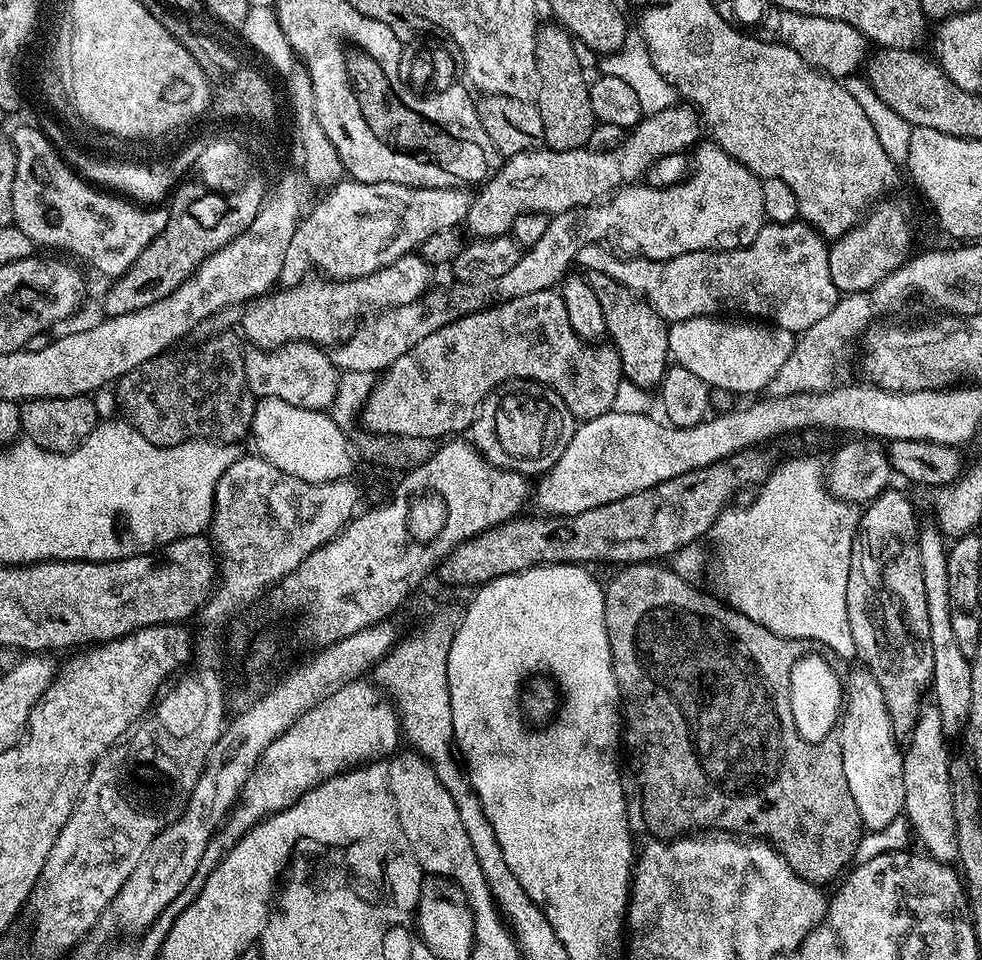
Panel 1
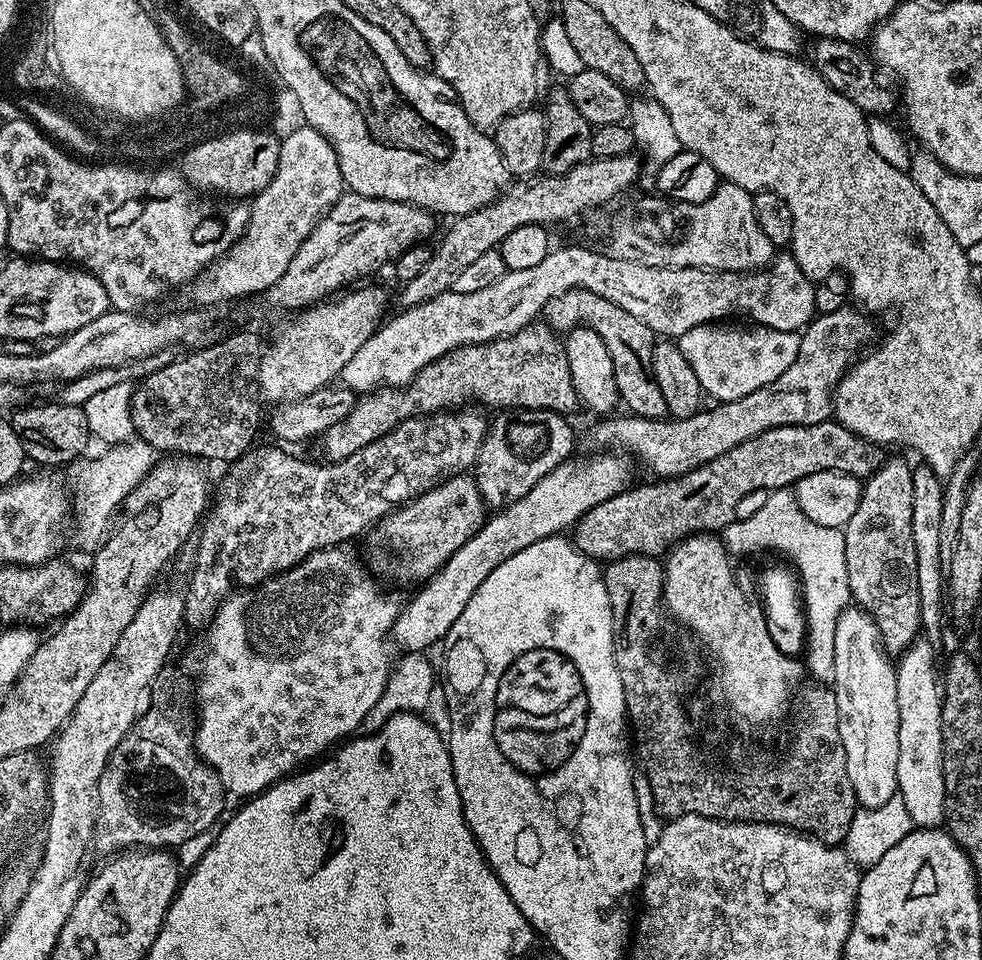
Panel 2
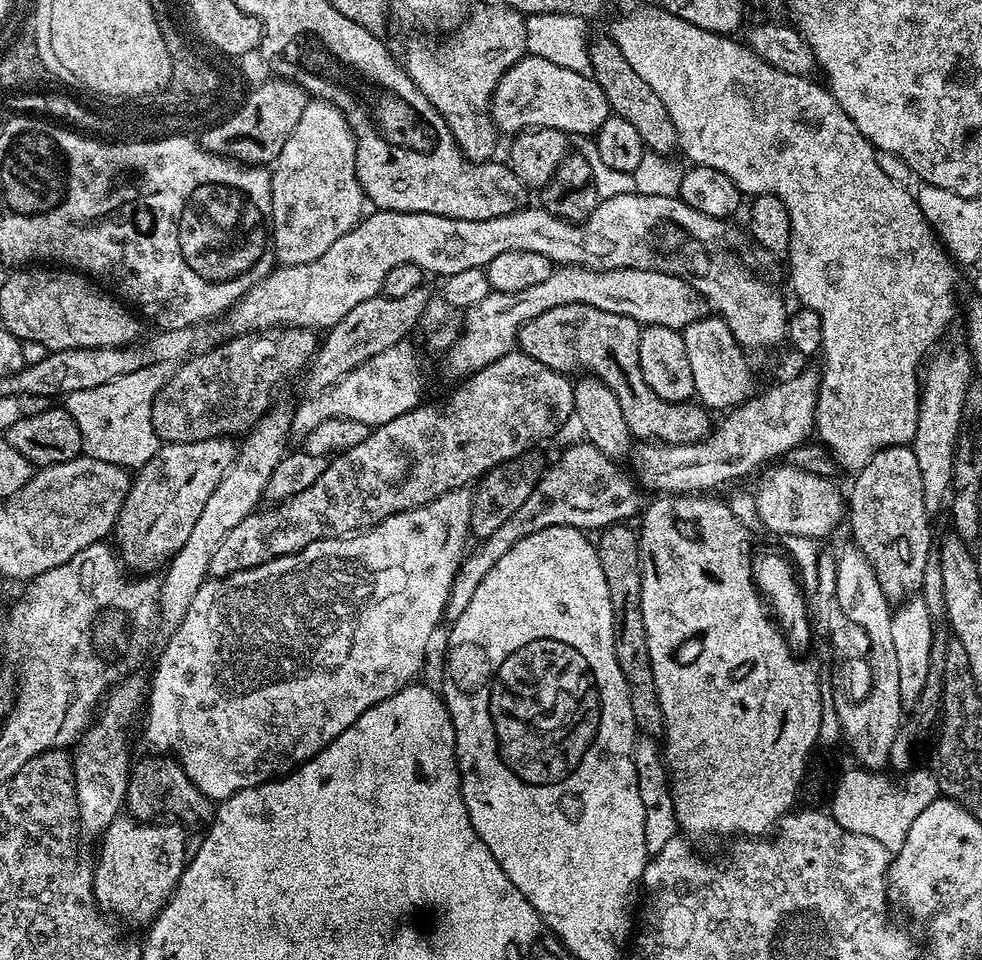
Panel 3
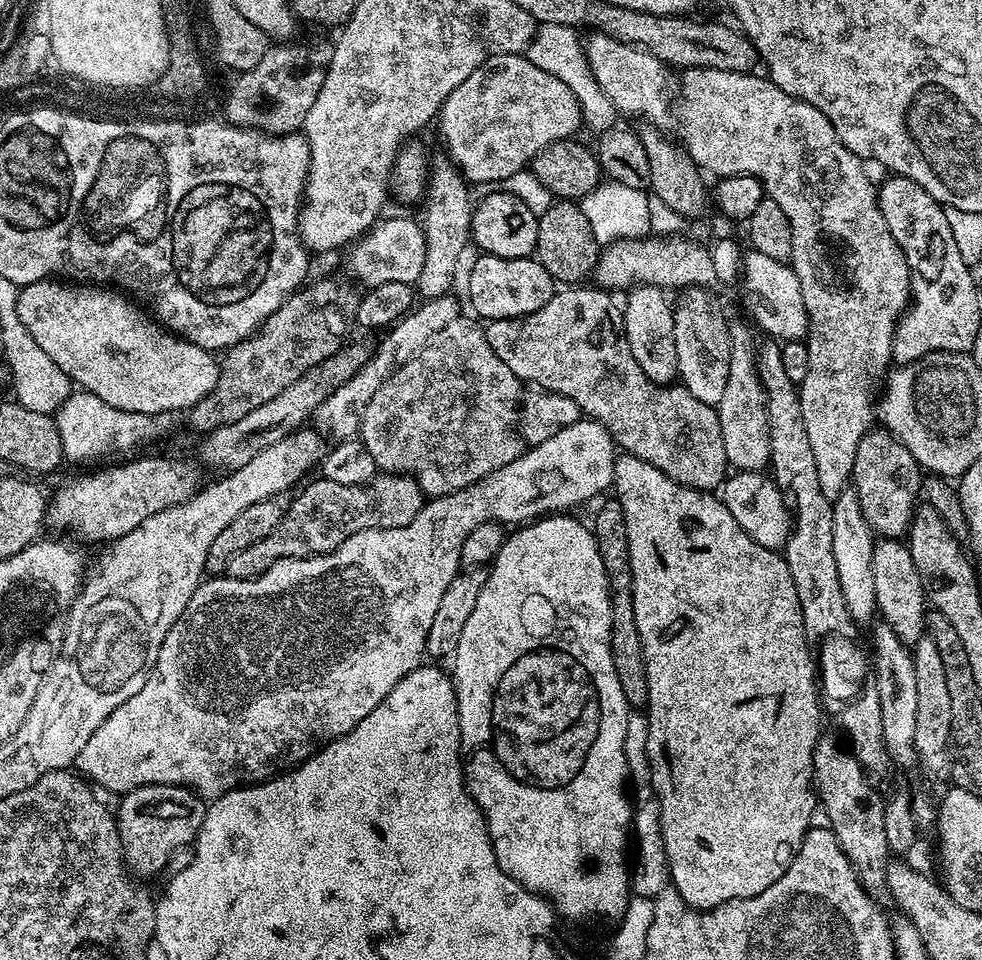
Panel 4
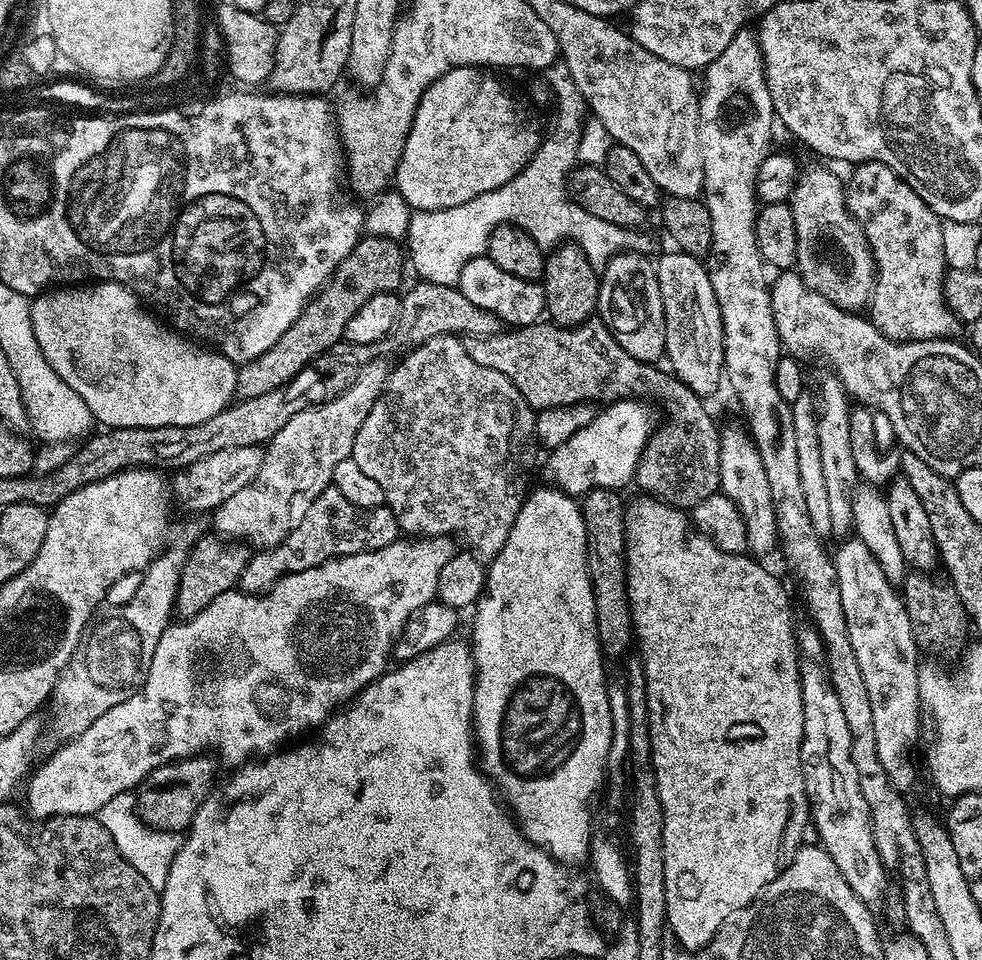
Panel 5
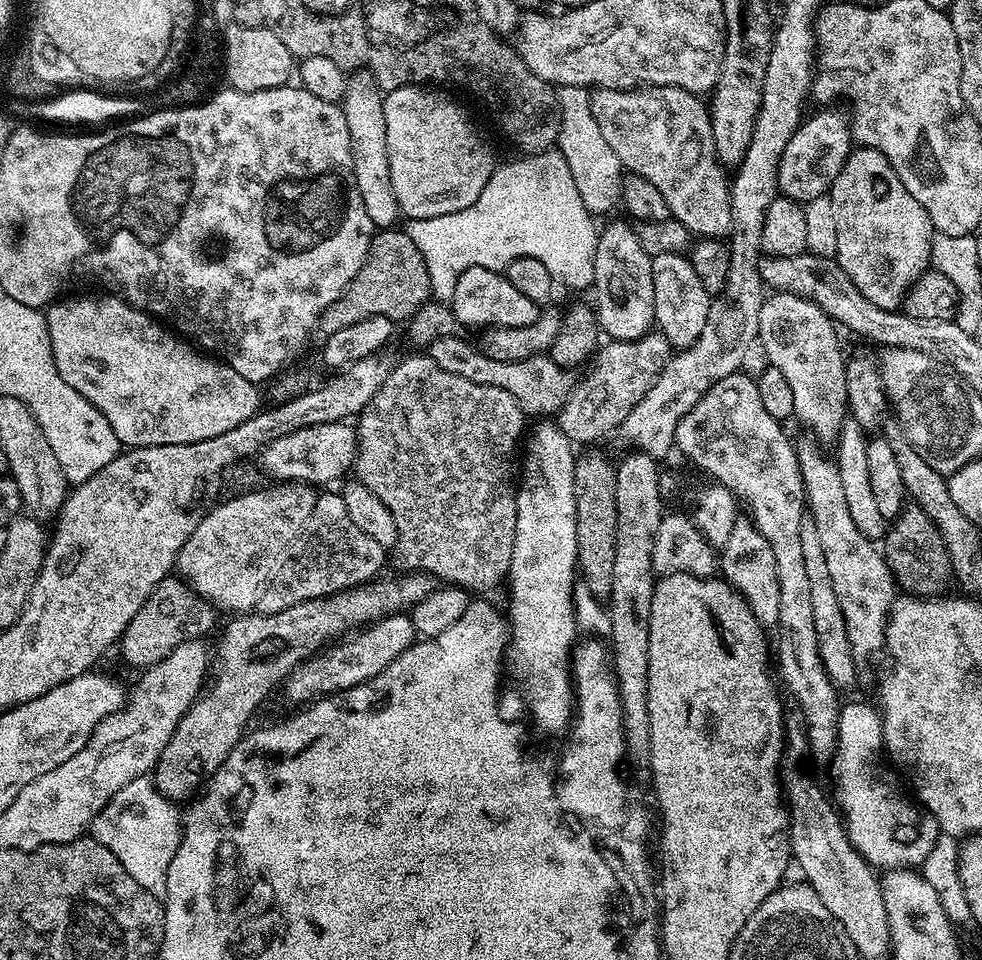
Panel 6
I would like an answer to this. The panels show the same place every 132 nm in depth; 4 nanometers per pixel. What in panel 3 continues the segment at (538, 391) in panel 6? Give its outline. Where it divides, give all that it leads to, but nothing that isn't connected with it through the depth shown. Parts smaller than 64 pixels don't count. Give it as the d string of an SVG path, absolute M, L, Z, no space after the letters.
M589 304L554 306L554 310L546 310L546 314L538 314L538 318L534 318L520 327L518 348L530 358L542 362L542 366L555 372L580 374L587 370L591 375L597 376L606 386L610 386L614 398L618 398L618 406L622 406L622 414L626 418L628 431L641 441L661 444L691 444L704 439L710 432L709 409L696 402L671 404L668 401L663 401L643 381L638 356L640 329L641 325L637 324L634 318L606 310L598 310Z

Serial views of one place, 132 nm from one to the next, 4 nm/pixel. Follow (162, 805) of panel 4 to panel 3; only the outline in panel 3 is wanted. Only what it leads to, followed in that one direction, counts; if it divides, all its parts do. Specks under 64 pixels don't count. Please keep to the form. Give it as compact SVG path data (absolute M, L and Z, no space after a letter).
M131 814L116 816L114 822L110 822L108 829L102 833L101 840L104 841L100 844L100 861L95 861L92 874L92 889L99 908L124 922L137 920L144 926L151 925L156 915L168 904L168 899L176 893L184 873L186 852L184 856L183 831L185 829L176 822L141 822Z

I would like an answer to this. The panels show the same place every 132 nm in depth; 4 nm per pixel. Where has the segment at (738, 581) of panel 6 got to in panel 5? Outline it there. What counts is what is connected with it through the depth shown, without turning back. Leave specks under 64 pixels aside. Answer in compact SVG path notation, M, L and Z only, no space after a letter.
M724 428L720 433L720 491L730 497L734 506L744 519L744 539L746 548L753 557L765 558L778 548L778 533L776 531L776 511L774 502L770 498L770 482L766 478L766 466L762 466L762 458L756 449L756 443L752 441L751 435L739 432L736 428Z

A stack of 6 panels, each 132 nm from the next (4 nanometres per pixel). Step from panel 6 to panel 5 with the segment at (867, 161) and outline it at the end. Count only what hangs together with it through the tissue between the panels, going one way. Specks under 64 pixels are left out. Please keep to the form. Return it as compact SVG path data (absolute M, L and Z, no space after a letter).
M872 160L869 164L855 165L851 172L852 177L847 177L846 180L844 197L850 214L864 227L864 237L868 239L876 263L876 284L872 287L870 301L870 319L873 326L886 338L897 342L955 337L955 332L962 328L962 324L944 300L946 265L940 217L901 176L890 170L890 166Z

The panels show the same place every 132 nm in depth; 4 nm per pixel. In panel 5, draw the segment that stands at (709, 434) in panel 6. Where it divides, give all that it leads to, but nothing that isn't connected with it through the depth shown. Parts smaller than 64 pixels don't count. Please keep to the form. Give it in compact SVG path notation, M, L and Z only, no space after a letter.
M811 626L797 627L796 649L799 650L801 658L800 681L802 682L802 714L804 715L804 737L800 761L806 782L810 820L811 823L816 823L816 832L820 835L819 843L828 851L830 858L834 858L834 866L838 866L838 874L846 878L846 886L850 886L850 890L854 890L857 898L868 908L876 910L884 903L884 889L888 887L890 880L886 875L884 863L878 858L878 850L874 846L870 810L866 806L866 798L862 798L862 786L858 786L858 770L854 770L852 761L850 726L846 726L846 717L842 715L838 694L834 694L834 686L828 677L828 669L821 663L824 660L824 643L818 630Z

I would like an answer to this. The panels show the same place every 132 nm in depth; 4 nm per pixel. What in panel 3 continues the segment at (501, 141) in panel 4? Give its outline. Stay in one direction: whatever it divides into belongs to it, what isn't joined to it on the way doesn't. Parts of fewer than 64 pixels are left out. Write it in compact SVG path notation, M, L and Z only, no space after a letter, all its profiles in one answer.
M525 54L498 82L492 92L490 116L500 132L515 134L529 128L553 128L565 134L591 137L610 114L606 94L591 75L562 70L546 58Z

